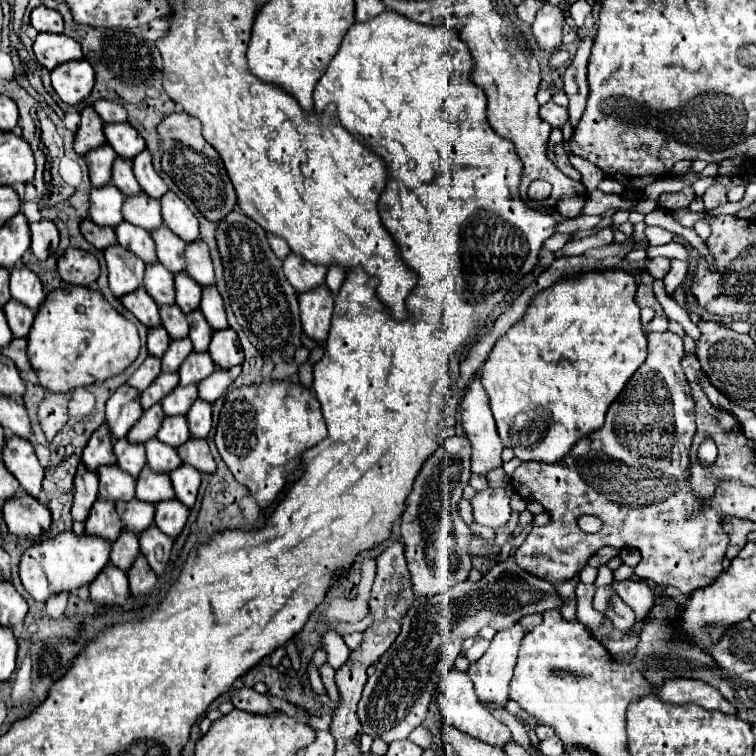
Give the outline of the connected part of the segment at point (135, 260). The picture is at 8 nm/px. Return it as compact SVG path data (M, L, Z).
M120 244L108 246L104 250L106 264L108 264L108 280L110 290L116 298L122 298L130 290L136 290L142 286L144 278L144 262L130 250L124 250Z

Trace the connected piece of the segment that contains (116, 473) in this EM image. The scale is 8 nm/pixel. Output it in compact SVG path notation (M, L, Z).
M116 464L98 468L98 476L100 476L100 494L98 494L100 498L112 500L112 502L134 498L136 478L120 470Z

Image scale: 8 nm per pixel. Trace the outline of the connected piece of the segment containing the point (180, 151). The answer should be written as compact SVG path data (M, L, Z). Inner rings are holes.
M176 112L170 114L160 126L158 136L162 138L162 170L176 182L176 186L194 202L194 206L202 212L202 216L214 224L220 222L226 214L236 208L236 190L226 174L226 168L218 156L218 152L204 140L200 120Z

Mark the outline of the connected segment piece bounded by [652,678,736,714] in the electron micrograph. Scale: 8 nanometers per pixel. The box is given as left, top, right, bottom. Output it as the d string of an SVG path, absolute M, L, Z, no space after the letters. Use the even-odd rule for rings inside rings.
M676 678L670 682L664 682L658 688L652 688L654 694L672 704L698 704L708 710L720 710L724 714L736 714L736 708L710 684L700 682L700 680L686 680L686 678Z

